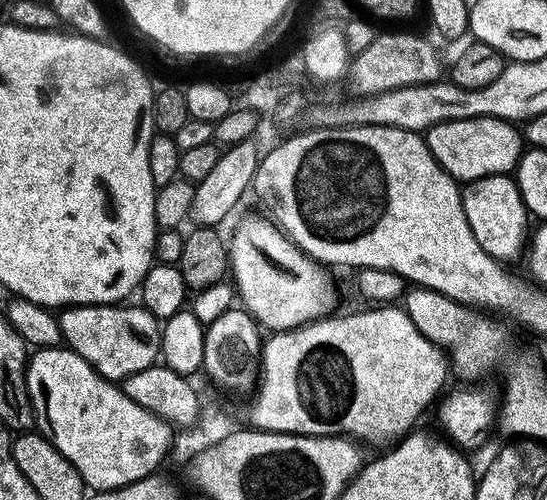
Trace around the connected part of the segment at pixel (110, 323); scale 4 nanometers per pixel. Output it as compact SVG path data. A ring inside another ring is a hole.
M133 305L71 307L59 315L64 346L118 385L135 377L135 373L143 373L143 369L158 366L162 358L162 324L144 306L129 306Z

